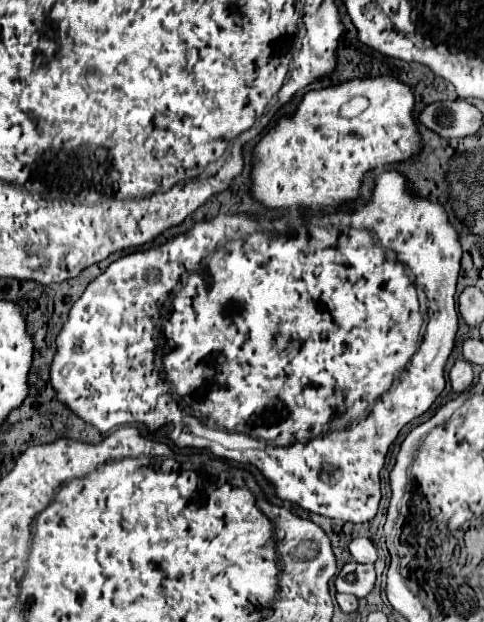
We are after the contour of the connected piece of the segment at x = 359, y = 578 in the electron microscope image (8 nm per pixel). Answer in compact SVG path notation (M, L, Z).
M346 563L342 571L336 575L336 591L350 593L356 597L366 597L374 587L376 575L374 565L360 565L360 563Z

